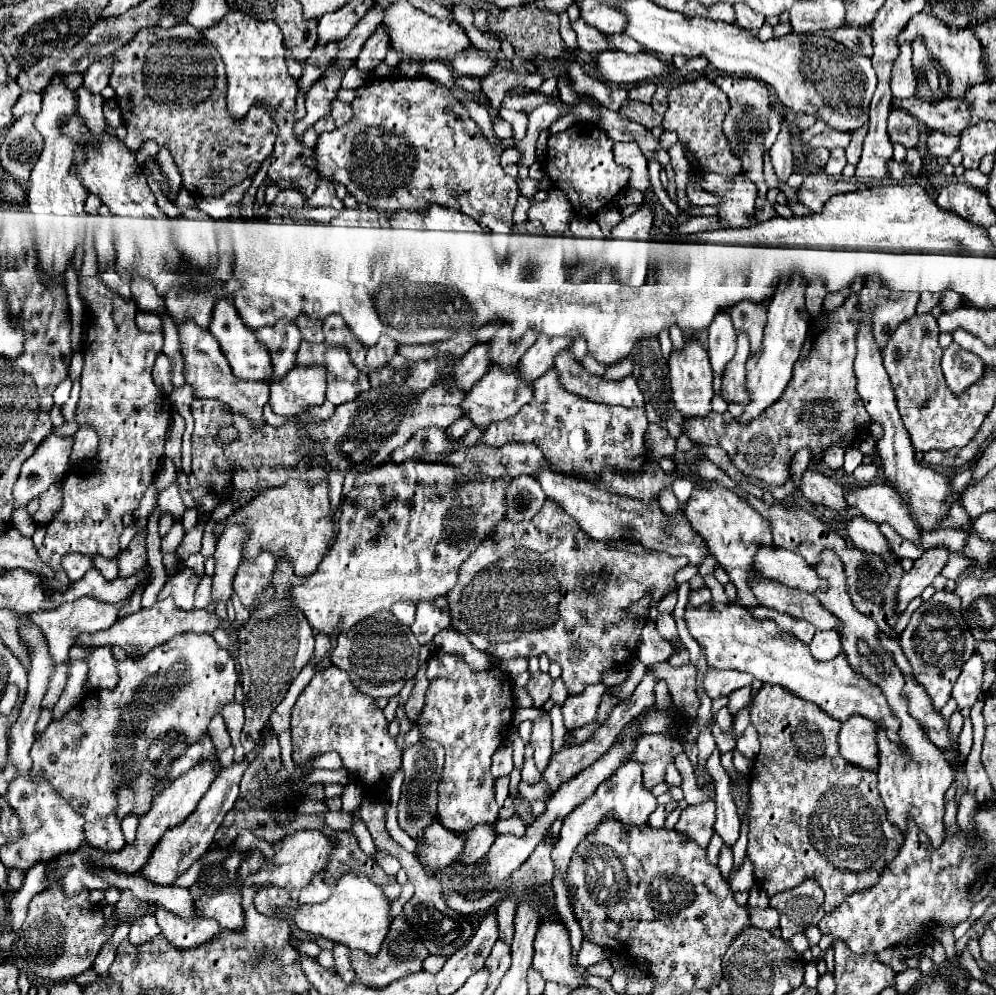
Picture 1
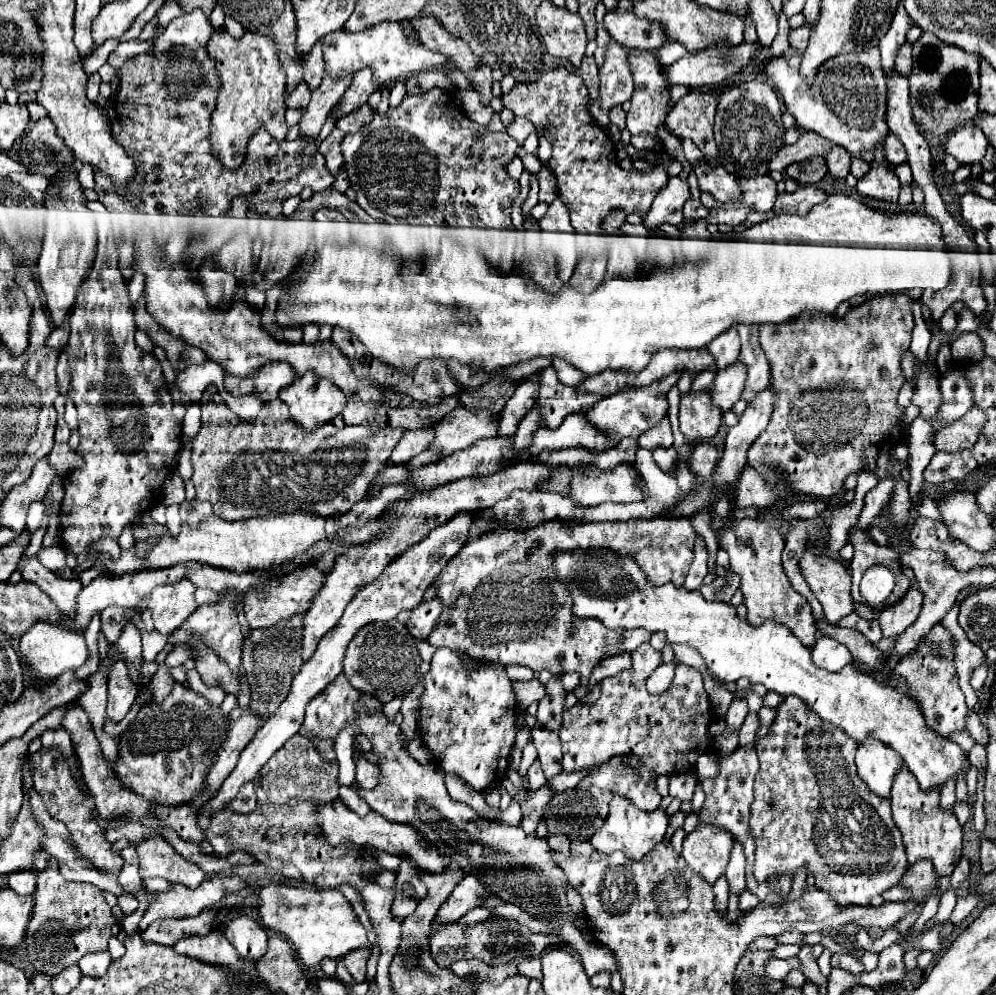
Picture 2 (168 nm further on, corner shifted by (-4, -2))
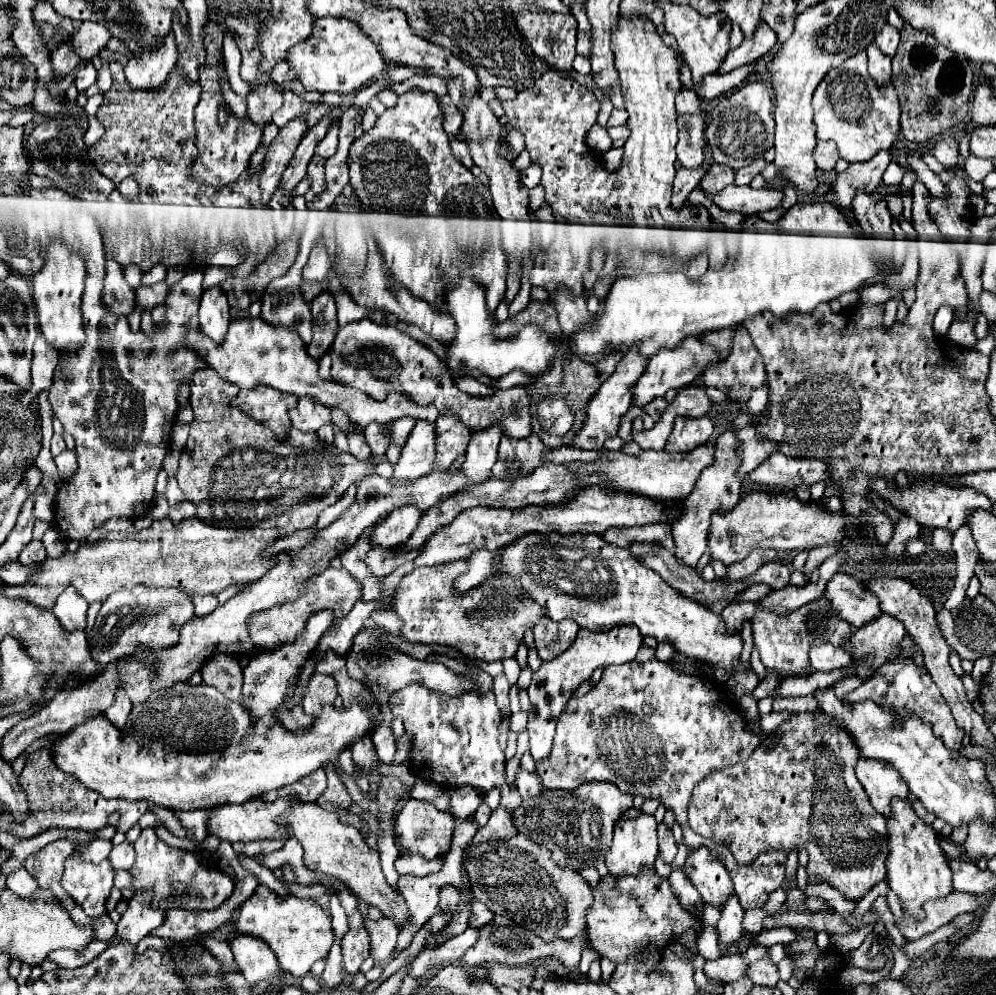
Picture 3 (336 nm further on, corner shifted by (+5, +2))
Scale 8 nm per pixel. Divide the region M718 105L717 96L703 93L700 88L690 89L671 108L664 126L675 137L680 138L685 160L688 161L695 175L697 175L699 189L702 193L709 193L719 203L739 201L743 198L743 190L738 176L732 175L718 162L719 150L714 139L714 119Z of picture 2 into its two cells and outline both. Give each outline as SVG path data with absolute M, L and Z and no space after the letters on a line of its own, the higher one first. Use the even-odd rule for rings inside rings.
M690 89L670 108L664 123L675 137L693 141L713 167L720 166L719 150L714 139L717 105L717 96L711 92Z
M681 139L680 143L685 160L691 164L694 174L697 175L702 193L709 193L719 203L743 198L738 176L732 175L722 166L711 166L704 153L690 139Z

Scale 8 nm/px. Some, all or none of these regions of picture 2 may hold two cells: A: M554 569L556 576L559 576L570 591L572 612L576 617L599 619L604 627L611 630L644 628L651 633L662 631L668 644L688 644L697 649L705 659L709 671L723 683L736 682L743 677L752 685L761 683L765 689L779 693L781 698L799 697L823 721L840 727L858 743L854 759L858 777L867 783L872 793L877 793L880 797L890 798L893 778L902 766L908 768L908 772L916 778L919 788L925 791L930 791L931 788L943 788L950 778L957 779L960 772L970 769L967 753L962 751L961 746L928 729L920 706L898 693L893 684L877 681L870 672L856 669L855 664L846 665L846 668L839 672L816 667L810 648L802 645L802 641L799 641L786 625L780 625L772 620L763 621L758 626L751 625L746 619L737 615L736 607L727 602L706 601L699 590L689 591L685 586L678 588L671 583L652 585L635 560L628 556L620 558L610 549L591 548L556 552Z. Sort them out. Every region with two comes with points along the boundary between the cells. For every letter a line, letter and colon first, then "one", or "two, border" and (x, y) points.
A: two, border (858, 744), (868, 735), (874, 739), (881, 740), (898, 754), (904, 765)

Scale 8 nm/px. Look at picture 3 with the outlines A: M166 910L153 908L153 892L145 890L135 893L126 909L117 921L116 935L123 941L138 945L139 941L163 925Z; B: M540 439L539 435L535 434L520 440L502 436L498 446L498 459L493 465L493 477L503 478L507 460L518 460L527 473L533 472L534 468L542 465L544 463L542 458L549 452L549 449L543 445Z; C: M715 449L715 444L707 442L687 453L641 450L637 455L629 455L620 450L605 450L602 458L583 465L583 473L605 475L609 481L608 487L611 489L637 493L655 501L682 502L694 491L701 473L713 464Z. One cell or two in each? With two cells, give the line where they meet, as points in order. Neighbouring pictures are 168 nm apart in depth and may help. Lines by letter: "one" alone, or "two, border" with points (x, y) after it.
A: one
B: one
C: one

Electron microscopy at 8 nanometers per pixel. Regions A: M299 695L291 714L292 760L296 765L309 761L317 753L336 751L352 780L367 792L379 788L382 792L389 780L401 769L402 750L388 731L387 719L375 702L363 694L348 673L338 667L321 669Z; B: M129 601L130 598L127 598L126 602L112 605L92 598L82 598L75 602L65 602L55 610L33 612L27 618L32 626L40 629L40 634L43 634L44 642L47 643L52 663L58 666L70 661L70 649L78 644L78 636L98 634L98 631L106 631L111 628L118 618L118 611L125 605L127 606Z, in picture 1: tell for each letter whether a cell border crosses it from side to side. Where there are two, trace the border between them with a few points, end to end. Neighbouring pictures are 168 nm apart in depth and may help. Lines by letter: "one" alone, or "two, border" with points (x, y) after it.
A: one
B: one

